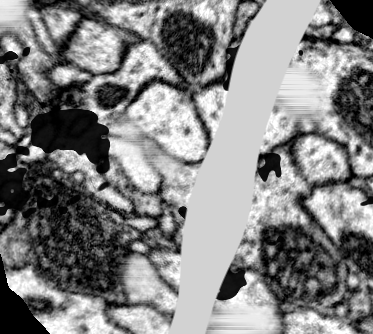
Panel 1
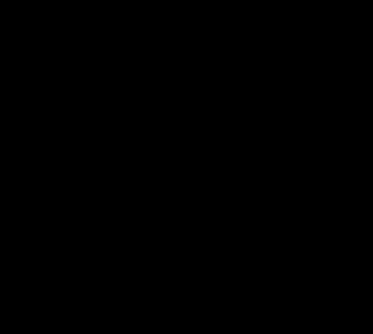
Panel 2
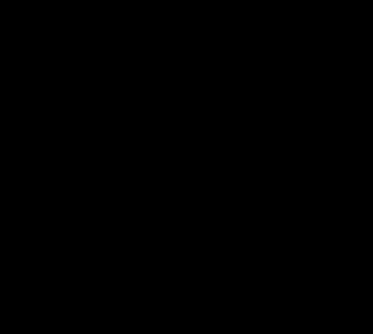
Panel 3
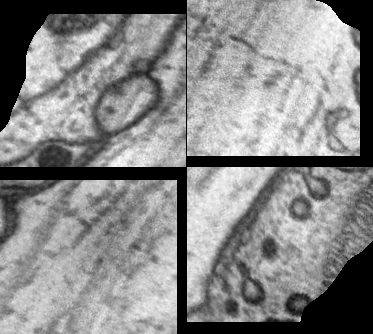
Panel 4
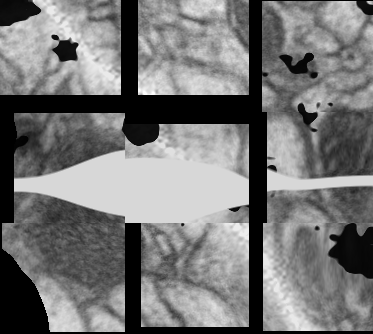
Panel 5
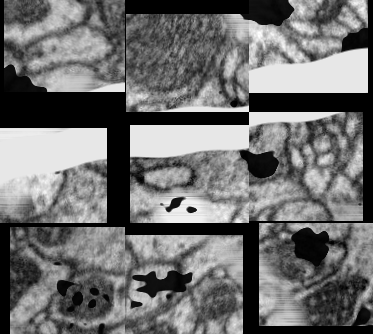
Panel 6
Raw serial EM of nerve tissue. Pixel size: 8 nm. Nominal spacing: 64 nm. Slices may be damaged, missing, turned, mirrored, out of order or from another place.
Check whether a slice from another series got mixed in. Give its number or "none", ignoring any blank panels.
4

